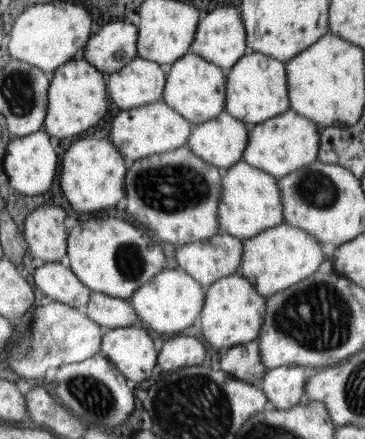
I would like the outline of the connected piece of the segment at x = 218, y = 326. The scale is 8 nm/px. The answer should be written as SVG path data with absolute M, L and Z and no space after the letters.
M237 272L219 279L206 289L206 300L197 330L204 334L204 340L214 348L244 345L257 340L266 321L266 312L266 297L260 295L252 282L248 282L247 278Z

